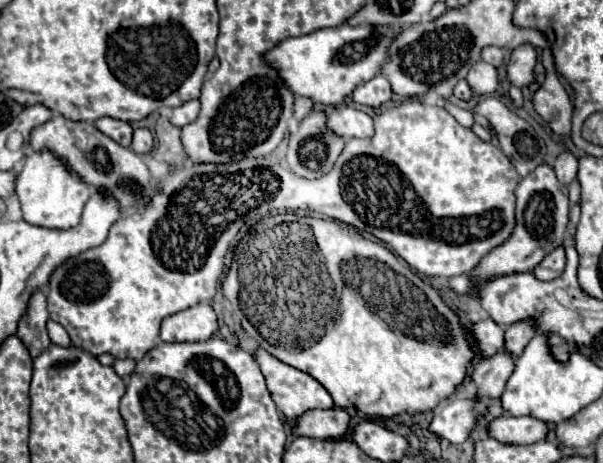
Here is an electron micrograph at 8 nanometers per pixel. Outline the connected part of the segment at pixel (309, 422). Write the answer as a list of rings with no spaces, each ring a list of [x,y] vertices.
[[[340,407],[308,411],[296,421],[294,433],[316,439],[344,439],[350,433],[350,415]]]

